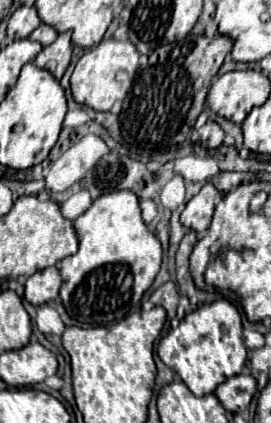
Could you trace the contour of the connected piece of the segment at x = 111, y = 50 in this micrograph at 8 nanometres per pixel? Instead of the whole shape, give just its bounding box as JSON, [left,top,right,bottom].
[71,38,139,112]

